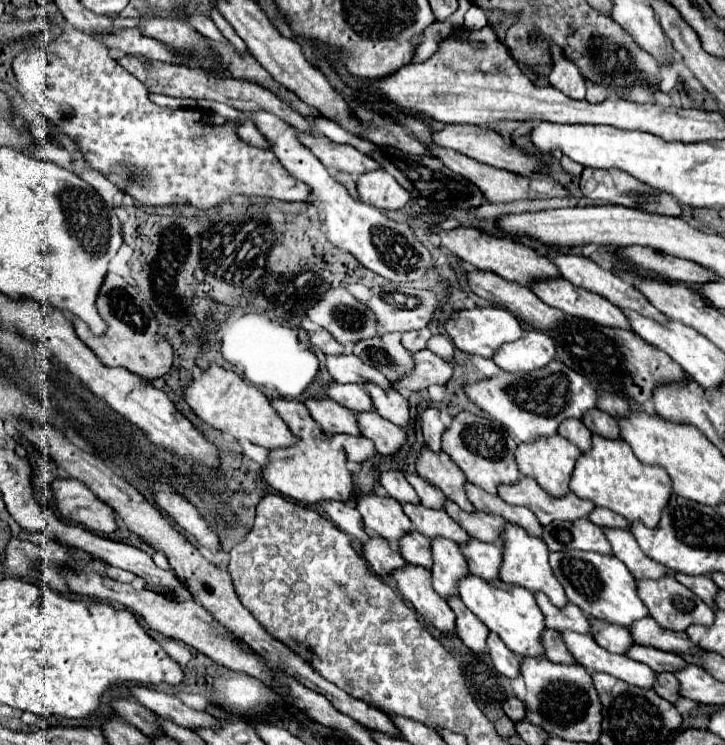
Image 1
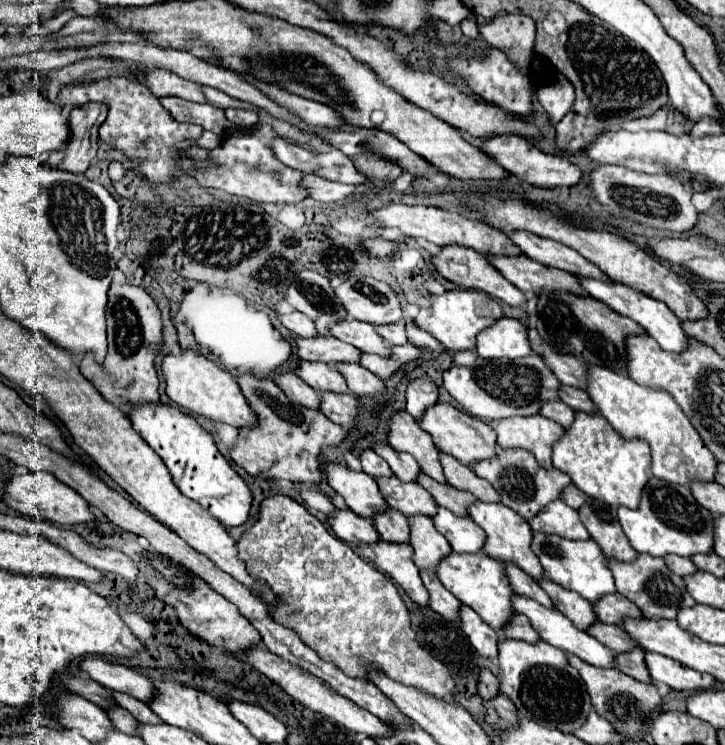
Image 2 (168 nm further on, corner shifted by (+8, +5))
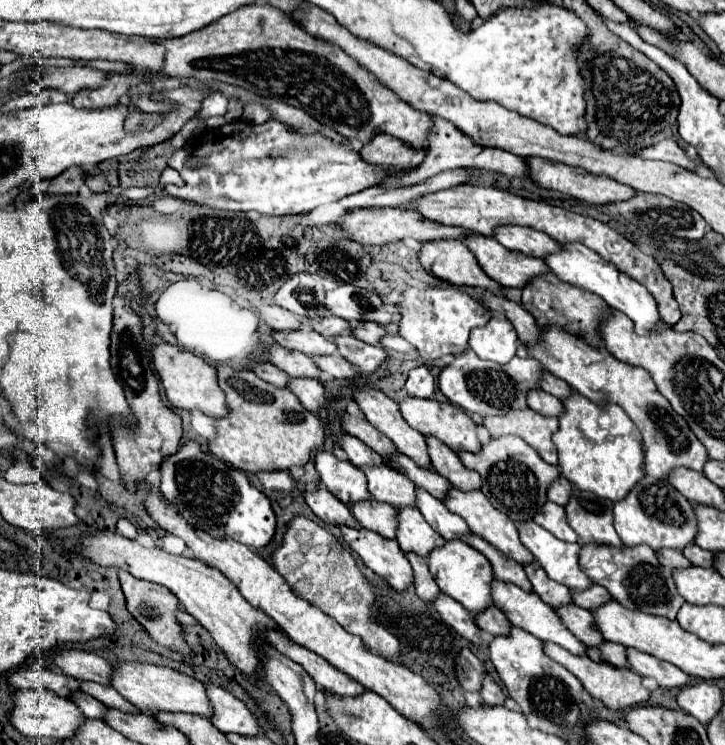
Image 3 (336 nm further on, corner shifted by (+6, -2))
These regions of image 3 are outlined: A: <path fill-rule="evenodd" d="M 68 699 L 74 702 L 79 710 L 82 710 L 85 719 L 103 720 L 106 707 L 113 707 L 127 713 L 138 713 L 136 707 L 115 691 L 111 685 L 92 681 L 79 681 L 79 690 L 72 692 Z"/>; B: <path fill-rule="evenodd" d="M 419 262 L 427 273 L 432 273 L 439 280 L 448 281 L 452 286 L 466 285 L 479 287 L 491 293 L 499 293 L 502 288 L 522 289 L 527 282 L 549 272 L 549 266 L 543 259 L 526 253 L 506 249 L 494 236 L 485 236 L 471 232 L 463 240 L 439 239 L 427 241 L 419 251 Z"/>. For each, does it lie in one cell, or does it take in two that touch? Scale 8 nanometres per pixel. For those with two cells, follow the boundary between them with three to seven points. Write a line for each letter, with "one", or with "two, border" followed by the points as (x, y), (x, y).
A: two, border (79, 690), (87, 692), (106, 706)
B: two, border (462, 240), (461, 242), (474, 256), (478, 266), (501, 288)

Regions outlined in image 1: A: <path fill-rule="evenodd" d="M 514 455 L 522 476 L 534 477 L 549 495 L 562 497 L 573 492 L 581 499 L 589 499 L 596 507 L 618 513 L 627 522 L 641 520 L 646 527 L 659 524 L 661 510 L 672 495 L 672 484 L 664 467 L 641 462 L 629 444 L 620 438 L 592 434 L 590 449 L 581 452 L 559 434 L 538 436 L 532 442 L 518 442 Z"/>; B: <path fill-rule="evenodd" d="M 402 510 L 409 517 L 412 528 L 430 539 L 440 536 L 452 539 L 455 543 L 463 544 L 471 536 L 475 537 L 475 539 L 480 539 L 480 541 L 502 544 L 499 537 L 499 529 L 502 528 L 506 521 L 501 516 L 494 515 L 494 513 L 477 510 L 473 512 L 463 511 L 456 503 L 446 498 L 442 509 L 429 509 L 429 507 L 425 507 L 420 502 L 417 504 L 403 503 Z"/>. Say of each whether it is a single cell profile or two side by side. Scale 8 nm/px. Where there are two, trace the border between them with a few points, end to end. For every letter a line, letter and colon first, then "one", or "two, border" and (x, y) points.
A: two, border (582, 452), (576, 458), (570, 473), (568, 480), (570, 491)
B: two, border (444, 508), (456, 522), (470, 535)

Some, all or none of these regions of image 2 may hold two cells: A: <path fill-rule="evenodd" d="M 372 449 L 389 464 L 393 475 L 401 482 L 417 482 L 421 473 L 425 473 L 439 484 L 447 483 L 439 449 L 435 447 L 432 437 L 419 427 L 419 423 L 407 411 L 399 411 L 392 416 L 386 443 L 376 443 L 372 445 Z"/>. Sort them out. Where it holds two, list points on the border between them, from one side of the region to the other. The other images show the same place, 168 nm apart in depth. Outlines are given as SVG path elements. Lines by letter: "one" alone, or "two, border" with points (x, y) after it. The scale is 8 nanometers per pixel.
A: two, border (386, 443), (397, 451), (408, 453), (417, 462), (422, 472)

